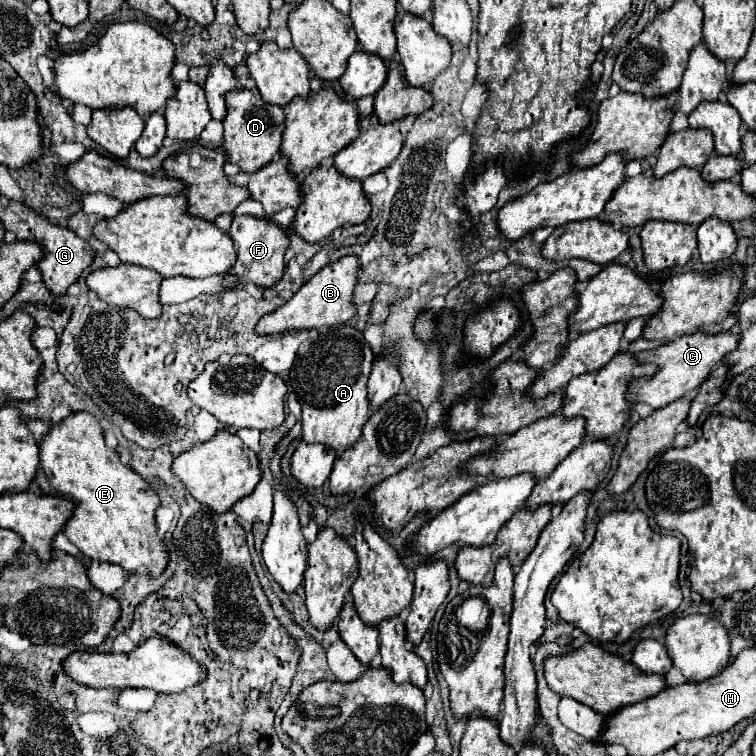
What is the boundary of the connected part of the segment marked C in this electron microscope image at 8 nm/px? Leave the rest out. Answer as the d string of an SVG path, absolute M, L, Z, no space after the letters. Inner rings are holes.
M726 331L726 333L716 333L716 335L692 333L692 335L676 337L676 339L668 341L668 343L664 343L658 349L636 353L636 359L640 363L656 363L660 369L650 379L636 379L630 385L628 401L632 405L636 405L638 401L644 401L652 409L660 409L660 407L664 407L664 405L668 405L668 403L672 403L672 401L676 401L680 397L686 397L690 391L698 389L700 383L704 383L708 379L712 367L722 357L726 357L730 351L734 351L738 347L738 341L740 341L740 335L736 331Z

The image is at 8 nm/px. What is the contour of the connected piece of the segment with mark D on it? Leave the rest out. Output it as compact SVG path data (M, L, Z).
M234 89L226 93L228 115L224 123L224 151L230 163L236 163L242 171L258 171L268 165L280 151L280 141L284 133L284 111L280 105L270 105L262 101L258 89Z

